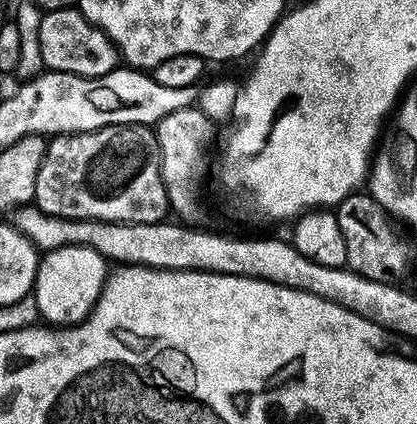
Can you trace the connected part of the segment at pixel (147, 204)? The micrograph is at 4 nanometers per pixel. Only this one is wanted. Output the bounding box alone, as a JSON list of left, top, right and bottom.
[34,126,169,224]

